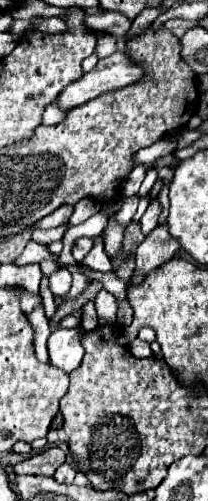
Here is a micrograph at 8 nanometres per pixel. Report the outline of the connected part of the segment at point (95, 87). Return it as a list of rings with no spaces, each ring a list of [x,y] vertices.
[[[115,52],[103,60],[99,60],[99,64],[81,76],[81,80],[69,84],[57,98],[61,108],[75,108],[81,106],[105,92],[113,92],[113,90],[121,90],[125,86],[131,86],[139,80],[145,78],[145,68],[141,64],[137,64],[133,58],[129,58],[127,52]]]

